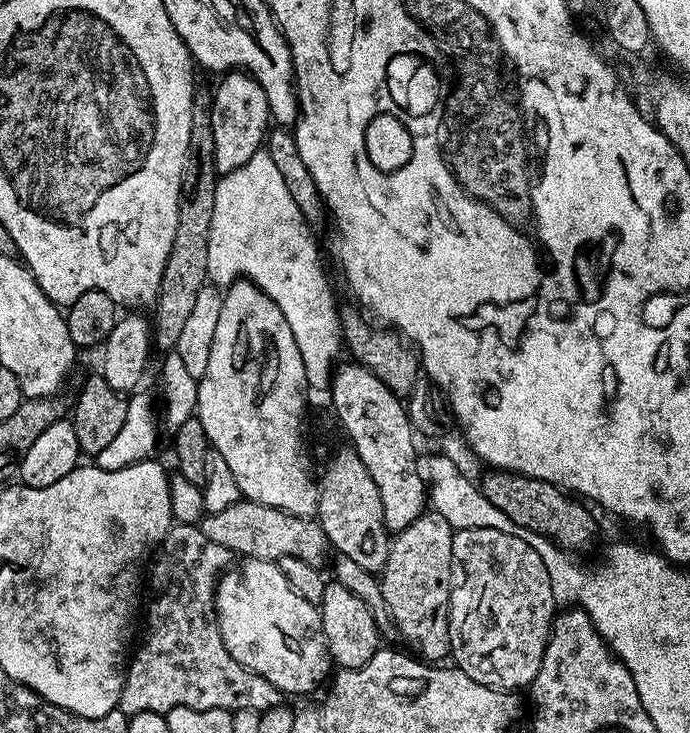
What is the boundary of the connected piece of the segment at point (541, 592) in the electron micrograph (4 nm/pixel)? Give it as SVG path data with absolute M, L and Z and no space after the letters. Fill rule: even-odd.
M461 528L453 531L453 558L455 563L464 571L464 577L459 577L458 583L451 591L451 604L449 606L449 634L451 659L455 667L461 668L474 682L485 684L491 688L501 690L527 689L538 674L538 666L542 666L542 658L546 654L548 639L552 637L552 622L558 615L558 601L554 590L550 586L550 574L546 574L546 566L542 566L542 558L538 558L538 550L530 546L528 538L516 532L503 532L493 528Z

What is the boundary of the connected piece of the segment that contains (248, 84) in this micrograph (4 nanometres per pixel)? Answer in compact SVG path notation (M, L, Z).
M233 70L219 77L220 85L212 92L212 125L214 126L214 166L223 174L238 170L238 166L250 162L254 154L261 151L270 131L270 113L266 102L266 90L257 80L243 70Z

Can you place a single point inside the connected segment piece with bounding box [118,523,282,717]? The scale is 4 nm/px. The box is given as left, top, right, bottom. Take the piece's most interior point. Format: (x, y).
(182, 661)

